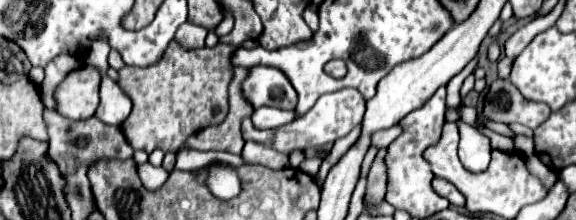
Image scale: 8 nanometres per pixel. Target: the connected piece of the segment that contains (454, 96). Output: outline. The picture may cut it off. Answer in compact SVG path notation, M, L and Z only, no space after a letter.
M476 56L474 60L470 60L468 66L448 82L448 86L446 86L446 88L448 88L448 102L446 102L446 104L448 104L450 108L456 108L456 106L462 102L462 98L460 98L460 86L462 86L462 82L476 70L476 66L478 66L478 56Z

